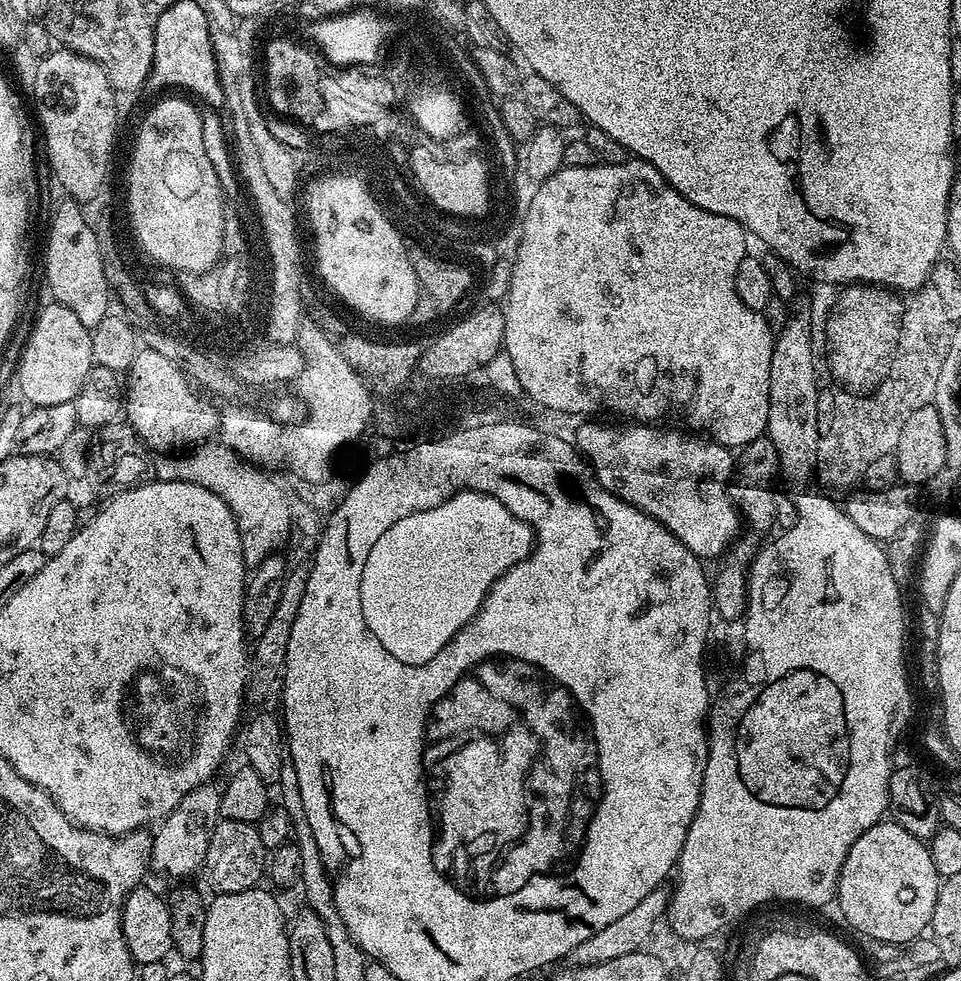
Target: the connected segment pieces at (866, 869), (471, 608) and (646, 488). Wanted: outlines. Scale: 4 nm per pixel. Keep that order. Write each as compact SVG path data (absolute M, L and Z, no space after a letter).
M881 822L870 826L850 846L842 862L834 900L837 905L840 903L845 922L854 931L869 936L869 941L908 946L929 931L941 883L927 843L895 822Z
M471 490L455 492L449 500L430 510L415 512L394 522L394 526L374 542L366 557L366 566L362 566L362 618L366 618L370 634L406 668L425 665L474 619L494 582L527 558L533 543L531 526L510 514L498 498Z
M584 422L580 429L576 432L576 440L574 439L574 447L581 457L586 461L591 473L595 476L597 482L601 484L610 494L617 496L619 500L624 500L630 506L634 506L638 510L645 512L650 518L654 518L662 526L666 526L666 530L670 530L670 534L674 534L674 538L678 538L678 542L686 545L694 555L699 556L701 561L709 562L717 556L723 557L728 549L732 547L734 541L741 535L742 517L737 501L728 493L728 479L732 476L732 456L733 453L729 449L723 448L721 444L713 444L707 439L701 438L696 434L685 434L680 430L672 430L676 432L667 432L667 427L653 426L648 422L616 422L620 424L592 424L596 422Z

